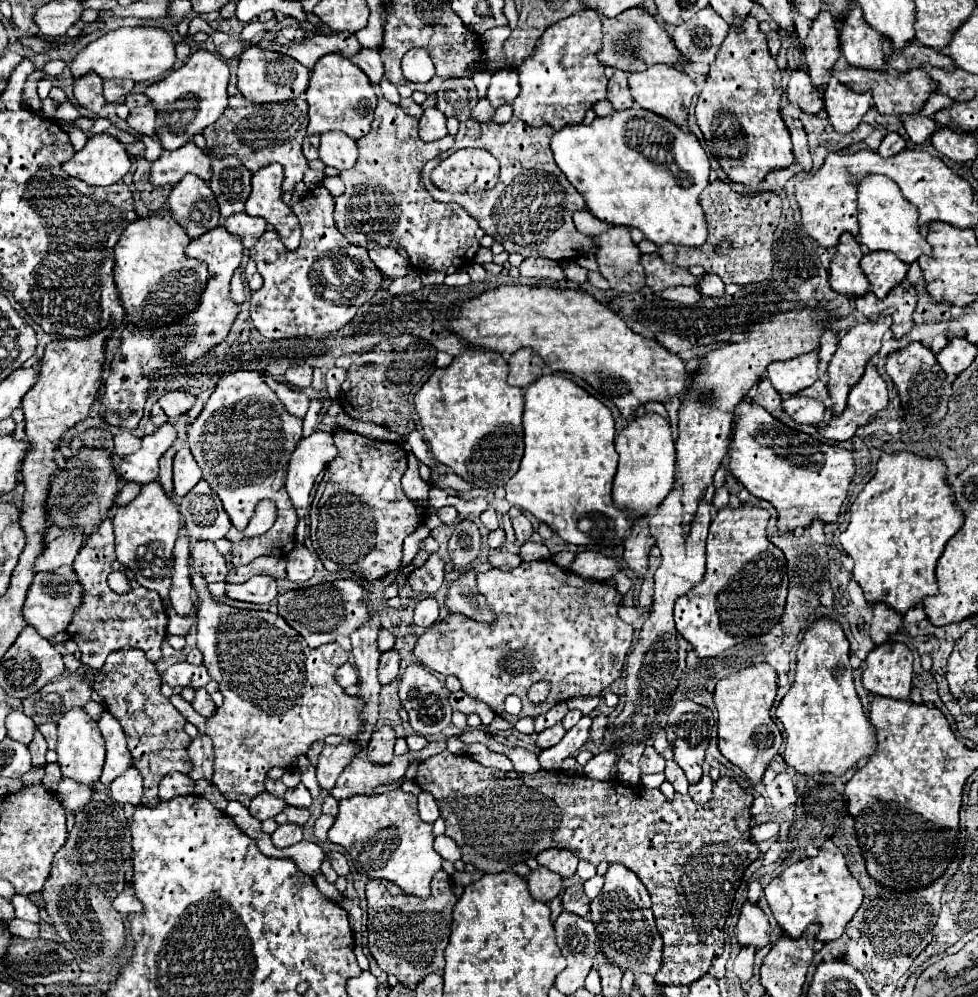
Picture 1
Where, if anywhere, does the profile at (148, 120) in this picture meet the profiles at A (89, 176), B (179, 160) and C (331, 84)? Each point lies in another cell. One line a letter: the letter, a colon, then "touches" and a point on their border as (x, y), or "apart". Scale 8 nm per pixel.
A: apart
B: apart
C: apart

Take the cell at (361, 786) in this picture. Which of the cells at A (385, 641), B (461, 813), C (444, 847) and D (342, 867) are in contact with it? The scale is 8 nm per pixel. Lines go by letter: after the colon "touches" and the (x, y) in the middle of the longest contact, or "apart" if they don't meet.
A: apart
B: touches (433, 755)
C: apart
D: apart

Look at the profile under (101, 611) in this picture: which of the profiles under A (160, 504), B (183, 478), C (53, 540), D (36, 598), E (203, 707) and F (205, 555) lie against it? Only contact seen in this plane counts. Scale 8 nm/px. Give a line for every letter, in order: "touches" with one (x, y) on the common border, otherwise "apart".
A: touches (130, 568)
B: apart
C: touches (77, 554)
D: touches (80, 598)
E: apart
F: apart

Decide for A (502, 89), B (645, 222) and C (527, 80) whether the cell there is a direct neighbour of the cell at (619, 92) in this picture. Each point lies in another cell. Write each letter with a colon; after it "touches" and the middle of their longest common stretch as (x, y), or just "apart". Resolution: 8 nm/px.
A: apart
B: touches (624, 108)
C: touches (607, 88)

